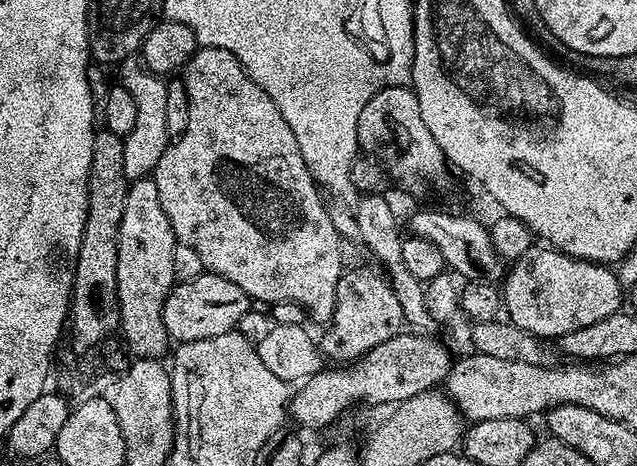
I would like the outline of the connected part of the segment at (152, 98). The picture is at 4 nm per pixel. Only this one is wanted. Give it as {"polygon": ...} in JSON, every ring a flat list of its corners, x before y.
{"polygon":[[137,56,128,57,117,66,117,80,132,95,136,103,136,124,122,143,124,151,124,175,127,182,139,181,141,177,153,174,156,163,160,163,160,155,164,155,167,145,171,142,166,125,166,100,168,91,166,81,157,73,150,73]]}

